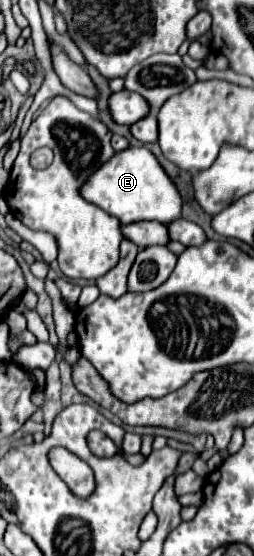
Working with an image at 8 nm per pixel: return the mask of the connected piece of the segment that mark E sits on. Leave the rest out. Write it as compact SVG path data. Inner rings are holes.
M128 146L126 150L116 152L84 182L84 186L80 186L80 194L86 202L116 216L122 224L138 220L156 220L168 224L180 218L182 210L182 200L176 186L166 176L154 154L144 146Z

